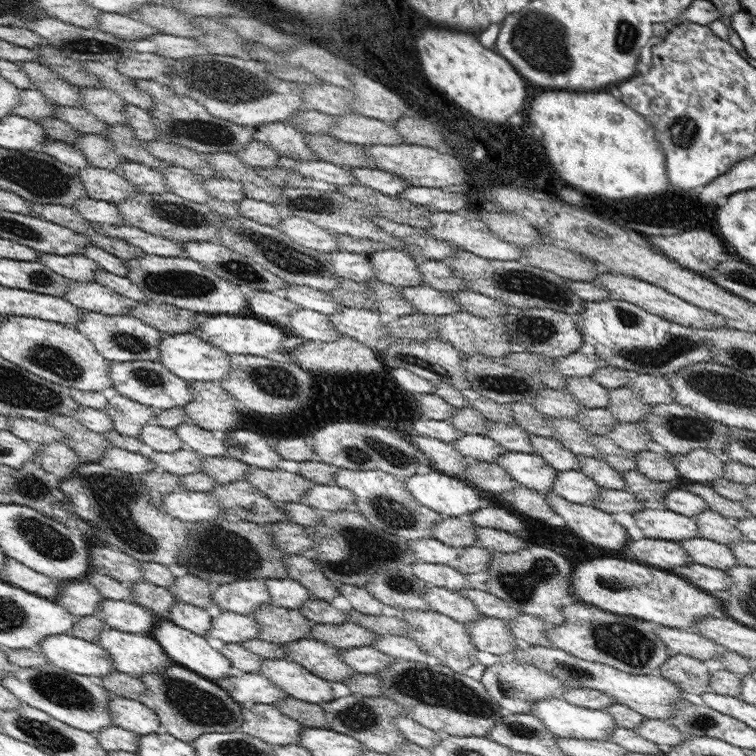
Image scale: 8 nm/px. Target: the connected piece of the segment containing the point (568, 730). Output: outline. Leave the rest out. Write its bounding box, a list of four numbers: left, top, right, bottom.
[528,698,616,741]

